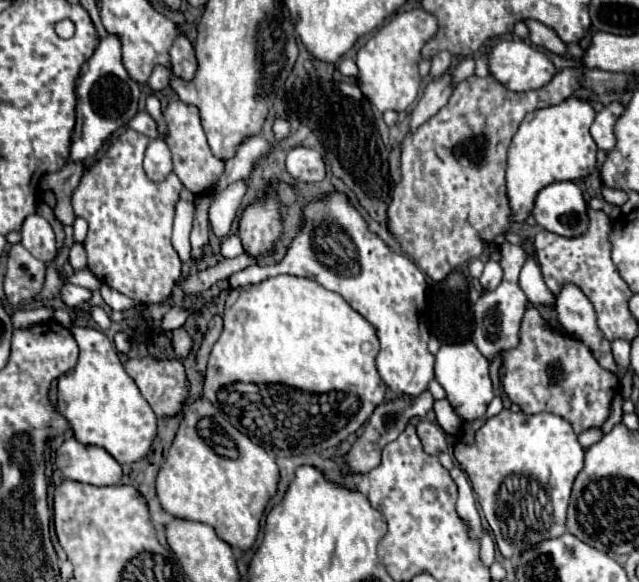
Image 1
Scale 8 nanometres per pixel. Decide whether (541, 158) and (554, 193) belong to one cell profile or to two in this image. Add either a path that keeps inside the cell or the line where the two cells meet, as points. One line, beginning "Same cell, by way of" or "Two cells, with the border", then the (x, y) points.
Two cells, with the border (532, 216), (535, 200), (537, 199), (539, 192), (543, 188), (546, 188), (547, 186), (549, 186), (549, 184), (553, 184), (553, 182), (579, 182)

